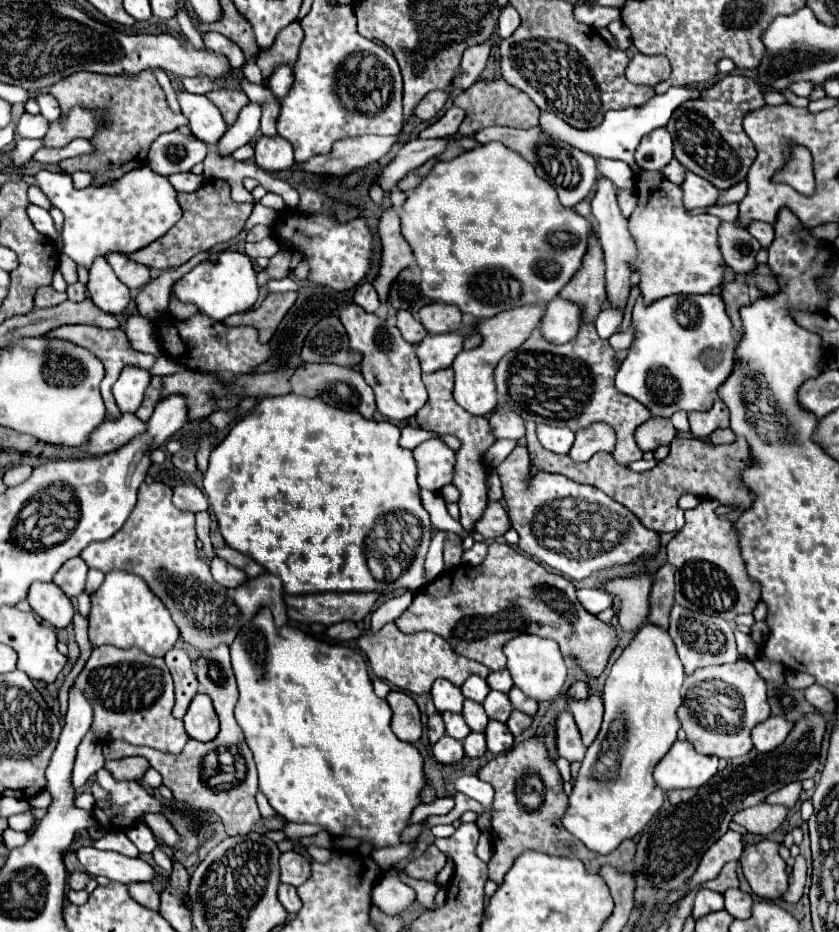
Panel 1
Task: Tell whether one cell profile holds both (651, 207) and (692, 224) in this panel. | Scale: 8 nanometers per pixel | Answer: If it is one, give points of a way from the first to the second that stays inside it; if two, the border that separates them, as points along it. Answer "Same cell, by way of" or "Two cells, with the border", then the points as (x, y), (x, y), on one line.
Same cell, by way of (651, 220)

